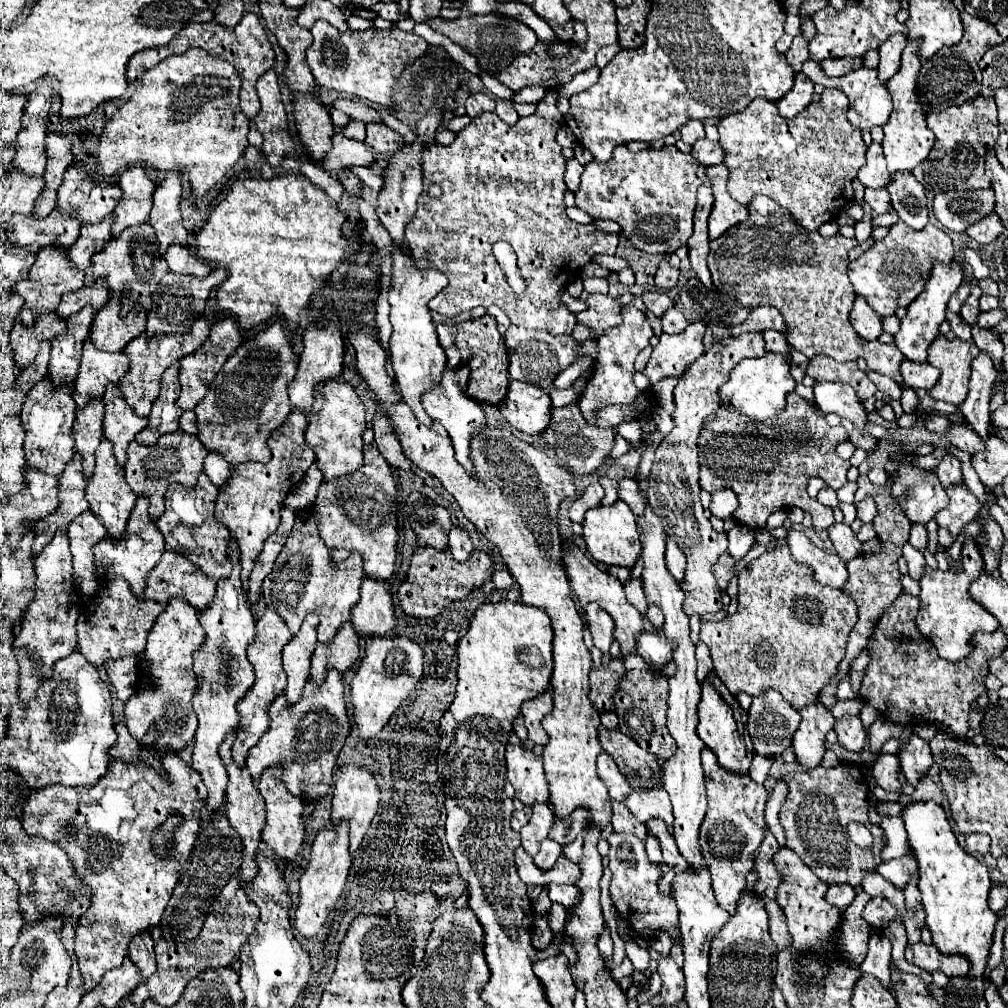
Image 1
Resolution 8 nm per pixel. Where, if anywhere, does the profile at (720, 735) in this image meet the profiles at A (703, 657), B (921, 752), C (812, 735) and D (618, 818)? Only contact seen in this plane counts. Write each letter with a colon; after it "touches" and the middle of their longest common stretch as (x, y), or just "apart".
A: touches (707, 676)
B: apart
C: apart
D: apart

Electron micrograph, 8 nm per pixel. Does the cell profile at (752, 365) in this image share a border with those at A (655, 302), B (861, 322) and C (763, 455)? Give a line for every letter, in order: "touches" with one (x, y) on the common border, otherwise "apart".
A: apart
B: apart
C: touches (774, 417)

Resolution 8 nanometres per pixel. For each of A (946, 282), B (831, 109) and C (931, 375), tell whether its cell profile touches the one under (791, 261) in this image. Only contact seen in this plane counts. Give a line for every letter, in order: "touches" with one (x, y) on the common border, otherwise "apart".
A: touches (899, 350)
B: touches (785, 209)
C: touches (899, 371)

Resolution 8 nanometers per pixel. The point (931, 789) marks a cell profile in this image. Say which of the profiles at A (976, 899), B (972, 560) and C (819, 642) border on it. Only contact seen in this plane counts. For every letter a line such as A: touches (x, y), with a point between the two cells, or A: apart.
A: touches (924, 800)
B: apart
C: apart

